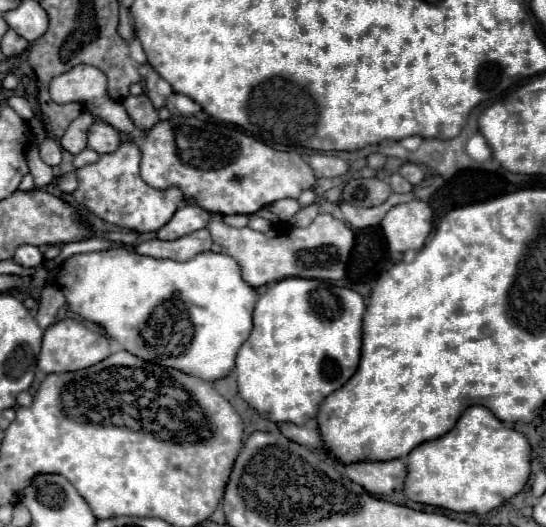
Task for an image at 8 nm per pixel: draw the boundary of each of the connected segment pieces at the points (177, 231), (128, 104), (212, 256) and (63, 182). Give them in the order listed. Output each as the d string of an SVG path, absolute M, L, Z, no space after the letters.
M185 203L175 211L171 221L157 231L157 237L163 239L163 241L179 239L183 235L189 235L193 231L199 231L199 229L207 227L209 217L211 217L211 213L207 213L205 209Z
M145 93L133 97L129 95L125 101L123 101L129 117L133 119L133 123L139 127L139 129L151 129L159 117L157 117L157 109L153 107L153 103L149 101L149 97Z
M113 247L109 251L73 255L63 263L63 269L65 275L57 279L57 287L65 293L73 313L101 325L107 335L119 341L129 353L163 367L177 367L205 381L223 379L227 373L231 373L235 367L235 355L253 327L251 313L259 295L243 281L237 261L223 253L205 251L191 261L179 263Z
M75 173L61 175L61 177L59 177L59 187L61 187L61 191L65 191L65 193L73 193L73 191L77 189L77 175L75 175Z

